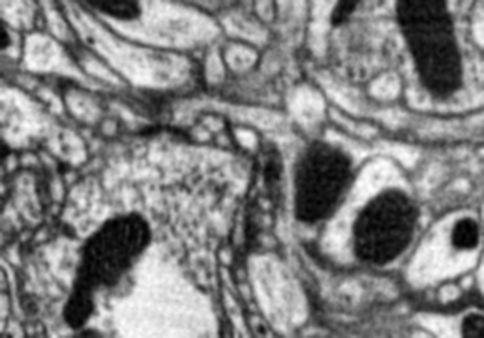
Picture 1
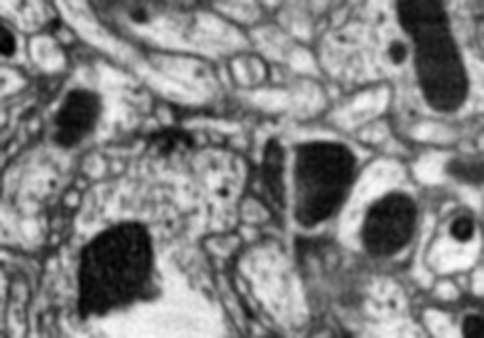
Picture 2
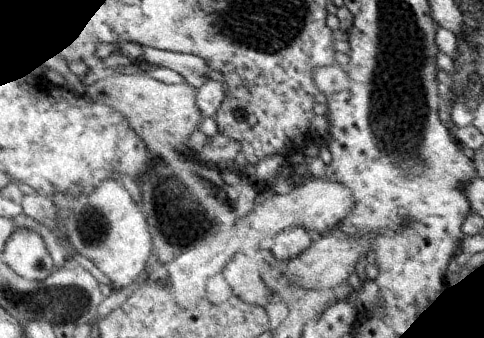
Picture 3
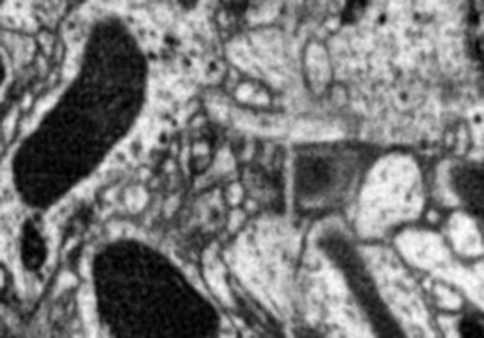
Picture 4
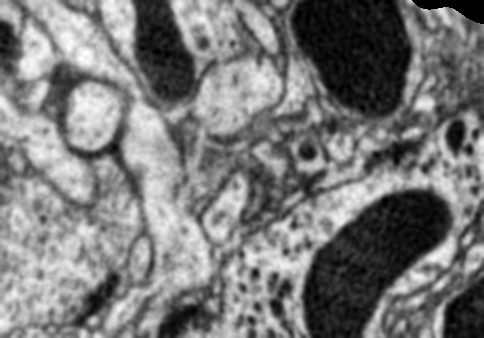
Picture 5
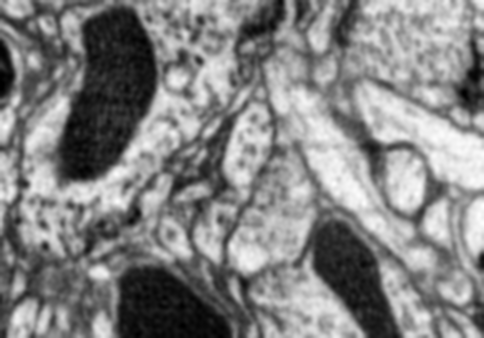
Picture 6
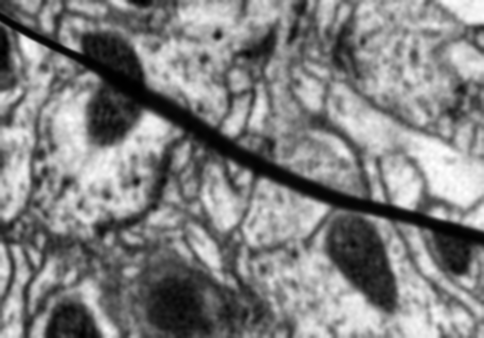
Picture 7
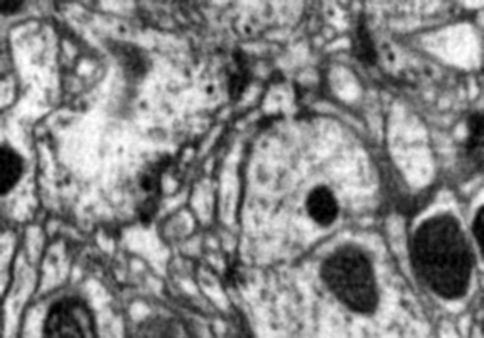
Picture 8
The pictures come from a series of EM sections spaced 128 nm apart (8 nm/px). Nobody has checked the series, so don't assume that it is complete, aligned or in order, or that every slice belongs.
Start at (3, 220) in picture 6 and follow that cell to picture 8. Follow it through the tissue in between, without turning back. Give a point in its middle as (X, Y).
(9, 178)

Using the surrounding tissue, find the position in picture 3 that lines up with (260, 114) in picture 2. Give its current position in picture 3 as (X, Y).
(263, 223)

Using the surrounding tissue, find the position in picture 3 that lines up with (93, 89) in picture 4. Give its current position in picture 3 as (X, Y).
(408, 136)

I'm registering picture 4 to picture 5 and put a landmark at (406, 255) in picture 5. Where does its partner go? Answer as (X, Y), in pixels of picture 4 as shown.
(62, 125)

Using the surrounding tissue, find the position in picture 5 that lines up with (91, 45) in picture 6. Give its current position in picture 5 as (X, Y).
(359, 326)

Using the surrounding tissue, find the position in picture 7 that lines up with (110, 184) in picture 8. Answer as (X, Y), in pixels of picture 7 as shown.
(117, 170)

